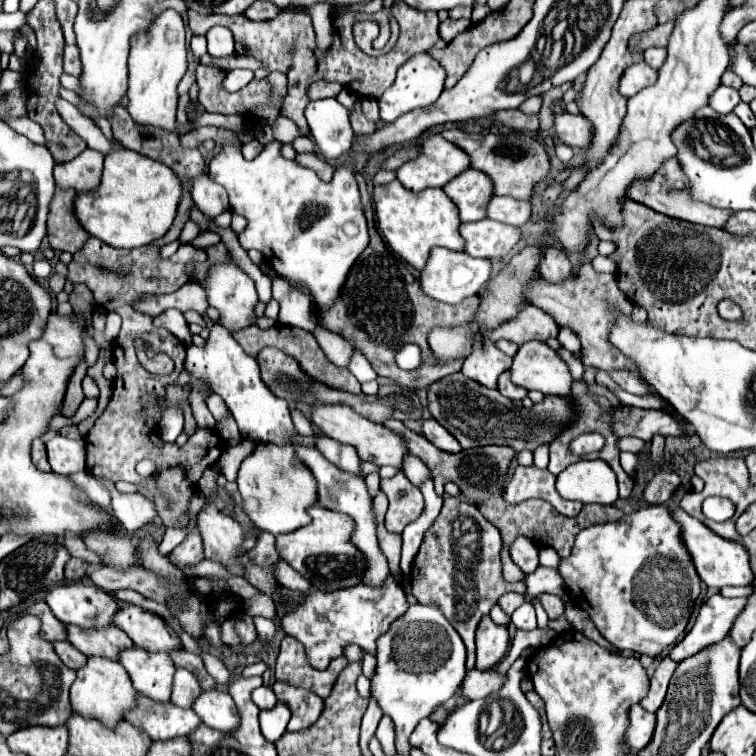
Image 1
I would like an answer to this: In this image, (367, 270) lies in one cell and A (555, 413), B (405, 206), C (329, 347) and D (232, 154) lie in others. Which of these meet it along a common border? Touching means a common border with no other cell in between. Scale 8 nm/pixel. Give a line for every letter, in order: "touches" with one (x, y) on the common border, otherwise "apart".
A: touches (443, 377)
B: touches (383, 238)
C: touches (336, 333)
D: touches (362, 251)

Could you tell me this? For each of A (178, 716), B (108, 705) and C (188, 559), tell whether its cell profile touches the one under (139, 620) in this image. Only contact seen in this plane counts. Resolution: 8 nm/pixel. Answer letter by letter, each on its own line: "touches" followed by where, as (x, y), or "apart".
A: apart
B: apart
C: apart

